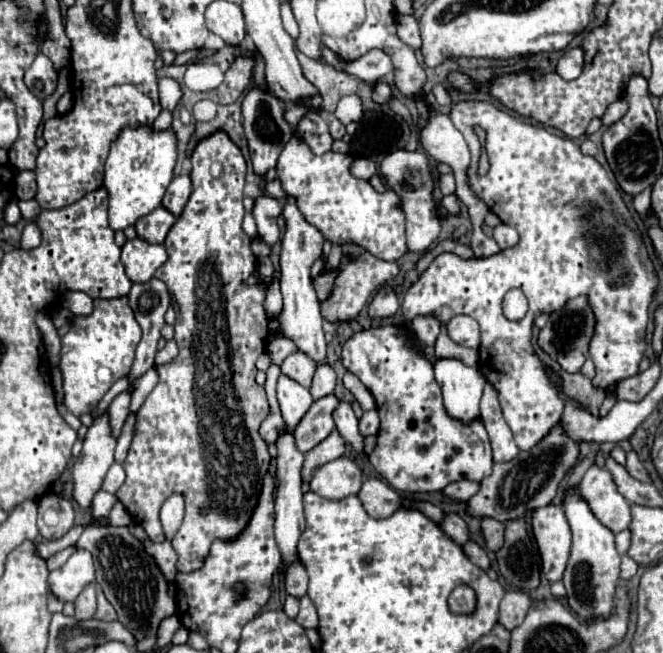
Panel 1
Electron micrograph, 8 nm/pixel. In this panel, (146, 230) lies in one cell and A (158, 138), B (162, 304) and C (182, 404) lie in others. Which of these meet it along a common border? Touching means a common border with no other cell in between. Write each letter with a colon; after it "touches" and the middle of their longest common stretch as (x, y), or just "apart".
A: touches (146, 213)
B: apart
C: touches (169, 230)

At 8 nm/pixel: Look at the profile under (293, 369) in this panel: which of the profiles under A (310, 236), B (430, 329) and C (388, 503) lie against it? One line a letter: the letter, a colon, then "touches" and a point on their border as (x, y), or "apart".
A: touches (308, 355)
B: apart
C: apart

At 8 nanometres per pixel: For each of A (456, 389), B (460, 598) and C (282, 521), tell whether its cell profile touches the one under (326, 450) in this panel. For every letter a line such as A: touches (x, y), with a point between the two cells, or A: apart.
A: apart
B: apart
C: touches (302, 467)

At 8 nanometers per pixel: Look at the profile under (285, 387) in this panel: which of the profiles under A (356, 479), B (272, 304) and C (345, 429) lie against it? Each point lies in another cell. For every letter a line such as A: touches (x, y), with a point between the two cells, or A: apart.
A: apart
B: apart
C: apart

